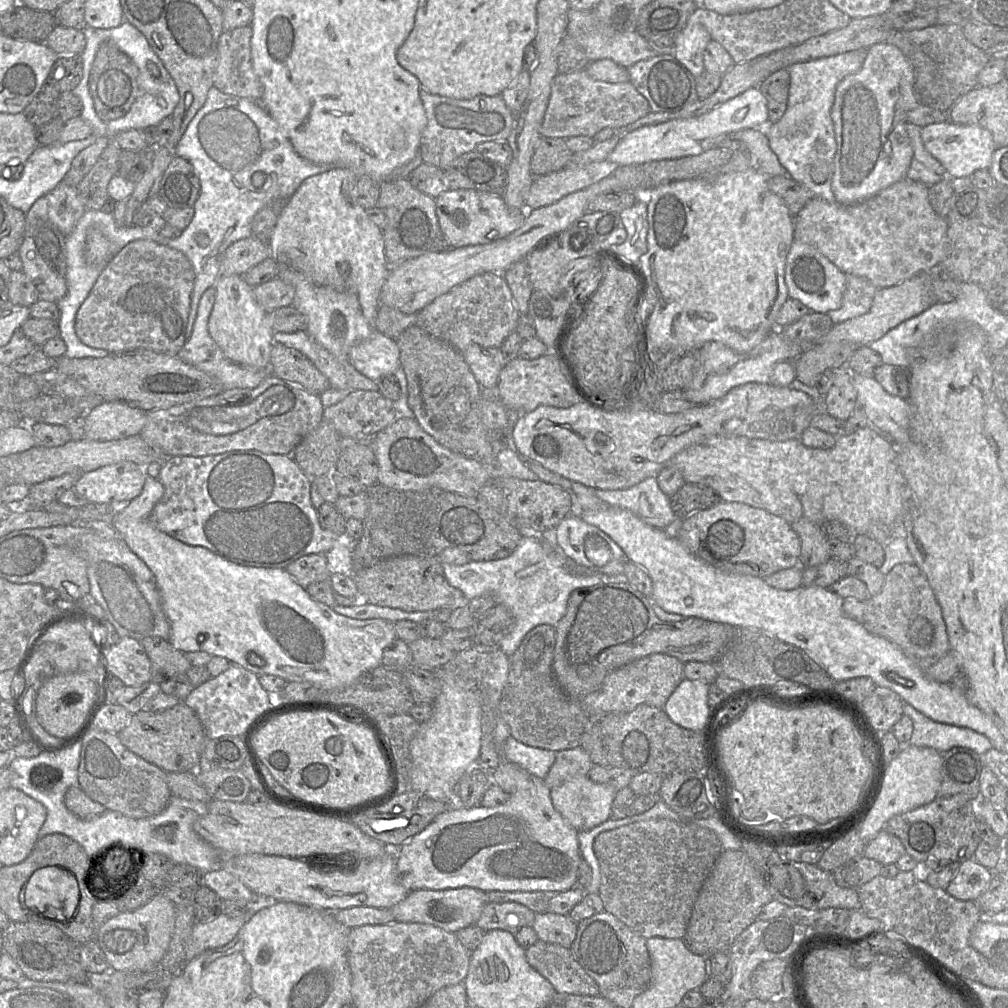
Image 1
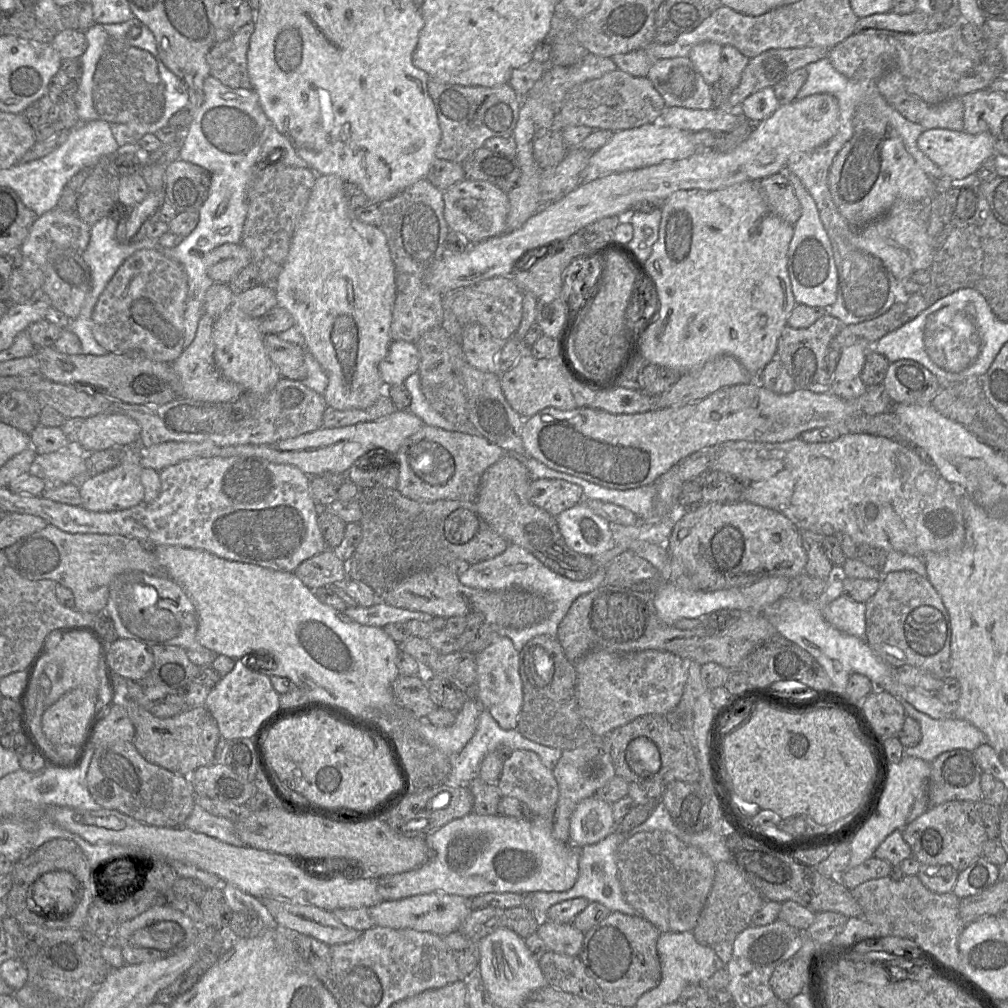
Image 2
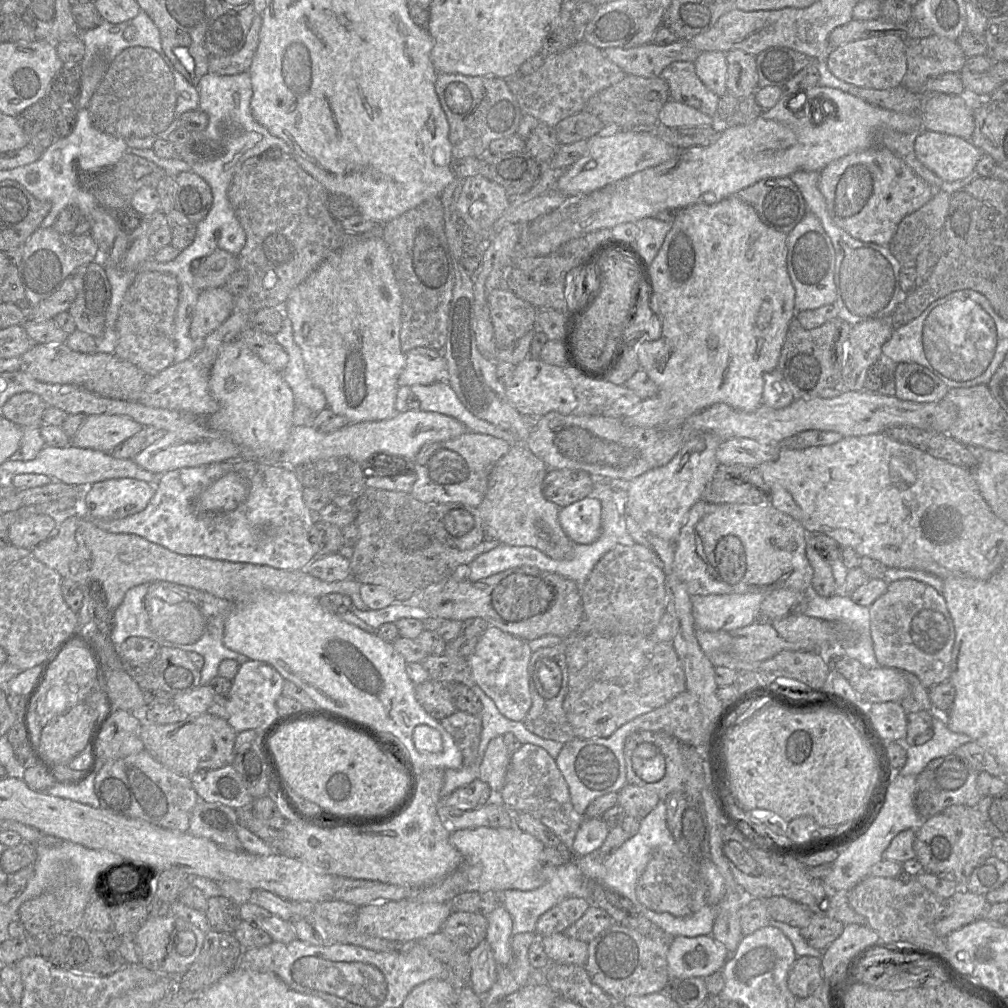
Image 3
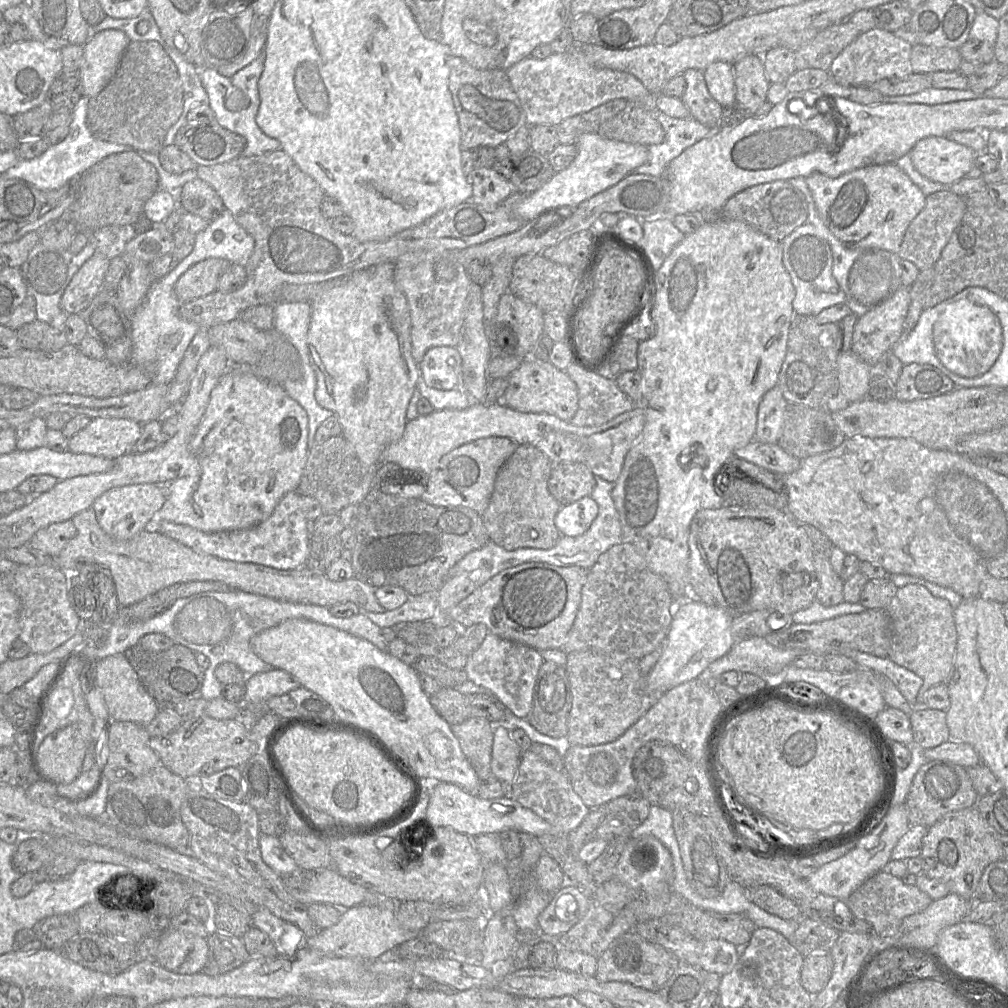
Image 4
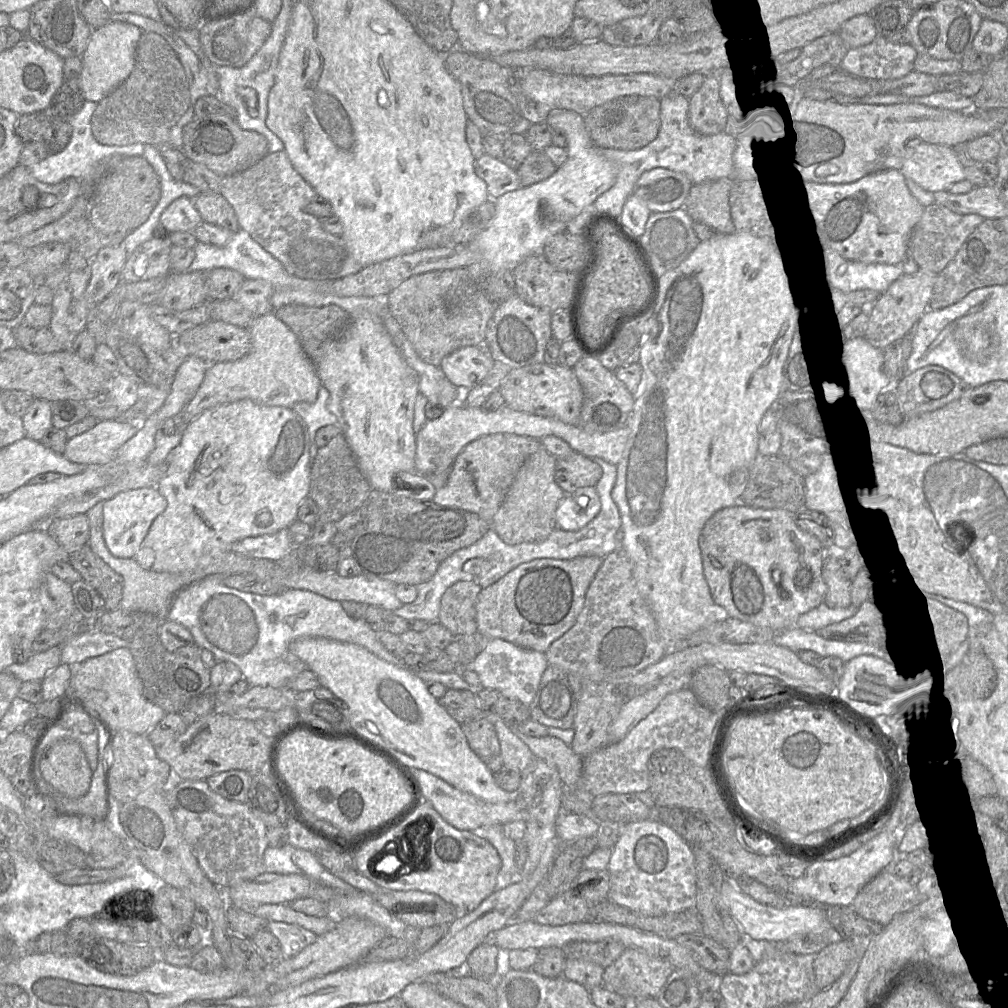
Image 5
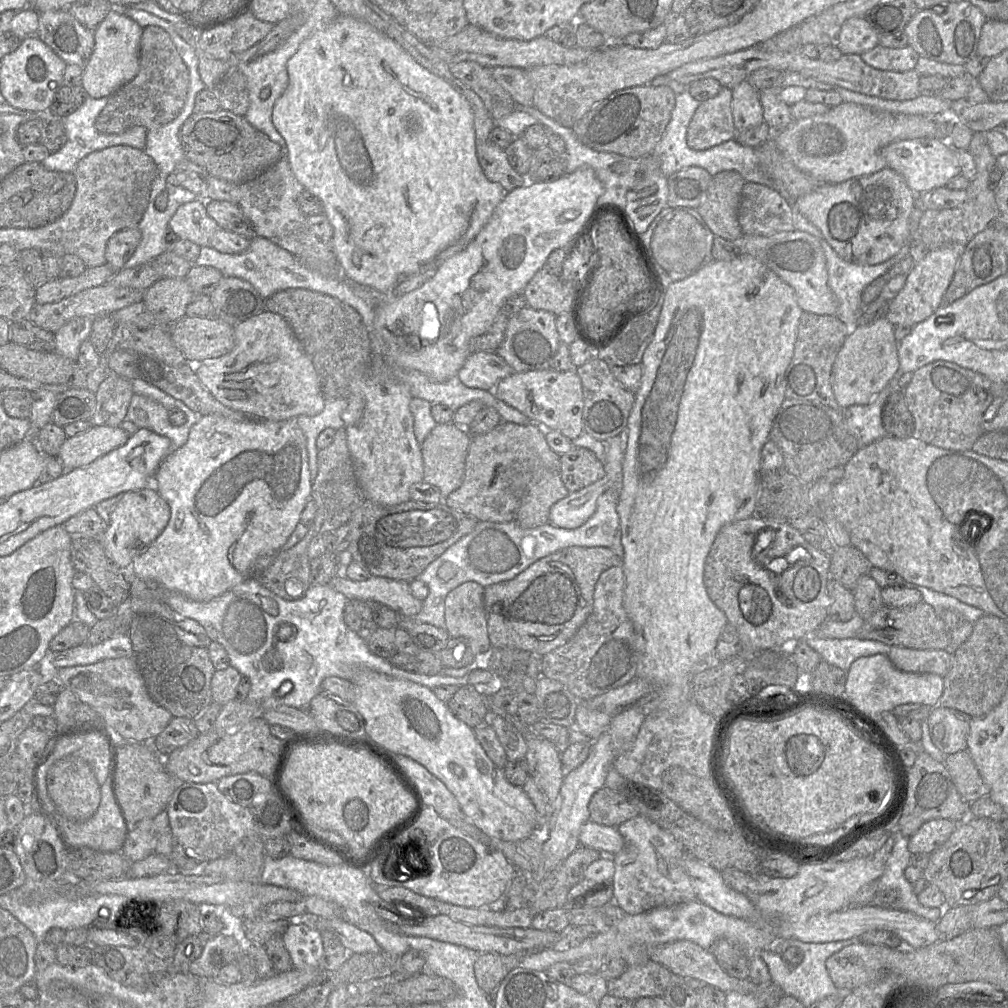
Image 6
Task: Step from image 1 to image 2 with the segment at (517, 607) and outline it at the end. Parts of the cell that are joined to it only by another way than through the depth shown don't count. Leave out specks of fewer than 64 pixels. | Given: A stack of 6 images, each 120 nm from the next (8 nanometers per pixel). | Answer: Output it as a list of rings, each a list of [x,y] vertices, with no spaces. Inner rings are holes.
[[[510,544],[500,555],[471,564],[466,572],[458,576],[458,579],[461,584],[470,588],[489,591],[526,591],[537,594],[546,600],[550,606],[550,613],[541,622],[522,629],[509,627],[497,628],[499,635],[508,637],[512,641],[515,649],[520,652],[523,646],[535,636],[549,635],[556,637],[558,626],[575,599],[602,585],[604,580],[604,570],[600,570],[592,578],[586,580],[572,580],[546,567],[525,548],[517,544]]]

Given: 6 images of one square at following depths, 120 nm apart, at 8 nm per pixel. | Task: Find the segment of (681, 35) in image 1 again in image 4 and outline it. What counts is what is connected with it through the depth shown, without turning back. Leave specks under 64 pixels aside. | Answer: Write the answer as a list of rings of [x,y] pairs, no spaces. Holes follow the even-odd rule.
[[[714,62],[703,73],[709,93],[722,107],[727,107],[736,101],[732,64]]]

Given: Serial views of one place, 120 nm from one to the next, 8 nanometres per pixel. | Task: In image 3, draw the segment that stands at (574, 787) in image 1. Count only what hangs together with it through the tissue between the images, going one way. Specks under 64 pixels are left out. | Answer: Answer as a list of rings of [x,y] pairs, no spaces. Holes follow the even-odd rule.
[[[583,818],[572,844],[573,856],[584,856],[598,850],[609,830],[602,818]]]

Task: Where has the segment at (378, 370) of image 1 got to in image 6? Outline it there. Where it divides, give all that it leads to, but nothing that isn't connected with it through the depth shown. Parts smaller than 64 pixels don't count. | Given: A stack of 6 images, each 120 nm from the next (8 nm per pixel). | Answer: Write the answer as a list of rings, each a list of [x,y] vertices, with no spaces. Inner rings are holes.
[[[477,351],[468,356],[457,377],[468,387],[494,391],[501,379],[514,372],[496,352]]]

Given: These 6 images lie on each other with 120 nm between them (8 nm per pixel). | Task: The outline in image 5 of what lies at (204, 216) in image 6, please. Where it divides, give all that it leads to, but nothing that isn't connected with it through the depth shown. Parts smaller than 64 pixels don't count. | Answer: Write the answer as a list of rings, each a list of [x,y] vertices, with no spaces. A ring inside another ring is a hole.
[[[182,196],[174,200],[161,214],[160,223],[169,233],[183,231],[193,233],[203,222],[191,198]]]

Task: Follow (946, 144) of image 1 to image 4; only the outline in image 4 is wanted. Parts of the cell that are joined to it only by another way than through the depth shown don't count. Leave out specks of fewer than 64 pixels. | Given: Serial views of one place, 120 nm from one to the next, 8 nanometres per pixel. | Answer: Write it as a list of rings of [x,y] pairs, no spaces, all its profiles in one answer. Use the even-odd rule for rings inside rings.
[[[944,136],[922,138],[910,154],[912,163],[920,174],[945,186],[967,177],[977,155],[969,147]]]

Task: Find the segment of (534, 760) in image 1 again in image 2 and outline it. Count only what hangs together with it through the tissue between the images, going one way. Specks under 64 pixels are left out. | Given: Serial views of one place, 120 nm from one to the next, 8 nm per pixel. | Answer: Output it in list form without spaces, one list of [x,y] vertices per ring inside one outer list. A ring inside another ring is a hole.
[[[484,709],[479,716],[473,737],[459,754],[450,757],[451,772],[445,785],[451,787],[467,786],[470,781],[479,777],[480,767],[484,758],[489,753],[496,751],[499,746],[508,746],[513,750],[532,751],[539,756],[543,765],[550,770],[553,770],[562,754],[561,749],[544,746],[525,738],[517,729],[502,729],[489,711]]]

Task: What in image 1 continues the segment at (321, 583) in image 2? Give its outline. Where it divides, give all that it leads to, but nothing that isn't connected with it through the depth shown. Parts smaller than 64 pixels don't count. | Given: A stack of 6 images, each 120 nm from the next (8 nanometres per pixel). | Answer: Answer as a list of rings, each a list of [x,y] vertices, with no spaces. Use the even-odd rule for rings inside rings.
[[[324,554],[303,556],[289,564],[285,570],[305,590],[312,583],[328,582],[331,576],[327,569],[327,559]]]

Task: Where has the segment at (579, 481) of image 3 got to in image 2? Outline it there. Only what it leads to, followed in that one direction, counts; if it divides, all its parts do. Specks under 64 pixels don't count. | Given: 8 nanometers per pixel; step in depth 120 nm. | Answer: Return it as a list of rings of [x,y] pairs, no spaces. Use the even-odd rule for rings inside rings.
[[[531,479],[527,497],[531,504],[557,517],[584,499],[583,489],[560,479]]]

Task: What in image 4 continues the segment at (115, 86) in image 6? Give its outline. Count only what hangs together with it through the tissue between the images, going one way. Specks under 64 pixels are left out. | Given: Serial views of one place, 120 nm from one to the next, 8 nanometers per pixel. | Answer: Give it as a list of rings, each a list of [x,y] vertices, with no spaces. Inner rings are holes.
[[[116,29],[103,30],[87,40],[79,68],[83,97],[94,98],[106,87],[130,42],[123,31]]]

